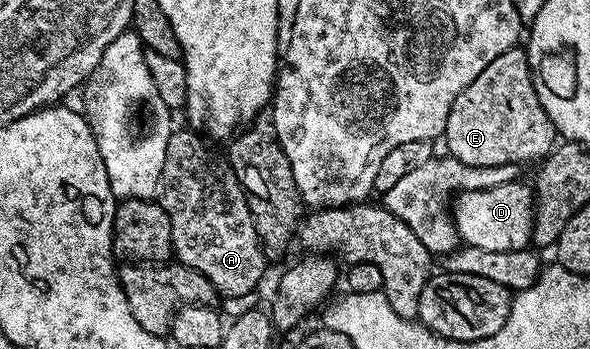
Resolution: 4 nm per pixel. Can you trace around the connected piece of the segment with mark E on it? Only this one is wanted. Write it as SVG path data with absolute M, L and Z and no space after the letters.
M523 46L511 47L494 57L494 61L458 93L454 105L450 105L450 117L446 117L442 143L448 146L447 154L451 158L471 167L535 164L552 154L558 143L558 132L550 117L546 117L542 101L538 101L532 66Z

